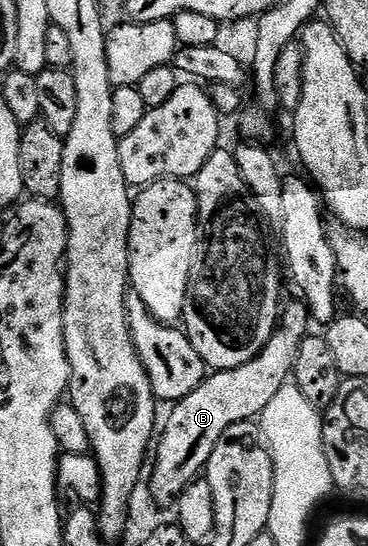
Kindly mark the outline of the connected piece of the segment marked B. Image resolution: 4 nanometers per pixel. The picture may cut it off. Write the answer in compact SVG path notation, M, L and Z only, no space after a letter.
M295 300L290 307L288 306L281 311L280 328L274 331L273 336L270 337L268 344L260 354L256 355L252 360L248 360L248 364L240 364L240 368L219 370L211 373L188 396L184 396L178 402L173 403L171 410L174 411L167 416L166 427L163 430L161 427L160 437L156 442L156 453L152 458L154 471L151 474L149 471L148 474L148 483L152 496L155 497L160 507L173 507L177 503L180 492L184 492L186 485L205 471L208 460L212 456L212 448L216 448L216 444L220 444L220 436L224 436L224 432L228 432L228 428L232 424L240 424L241 422L257 419L264 412L264 408L271 403L272 396L275 396L276 392L280 392L282 386L287 385L291 381L294 365L296 364L296 356L300 352L300 344L302 339L307 337L308 334L306 325L311 325L312 319L305 302Z

